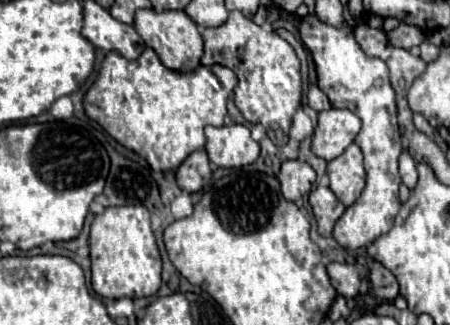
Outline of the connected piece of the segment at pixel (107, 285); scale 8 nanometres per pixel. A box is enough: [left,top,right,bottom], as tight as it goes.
[89,205,161,299]

